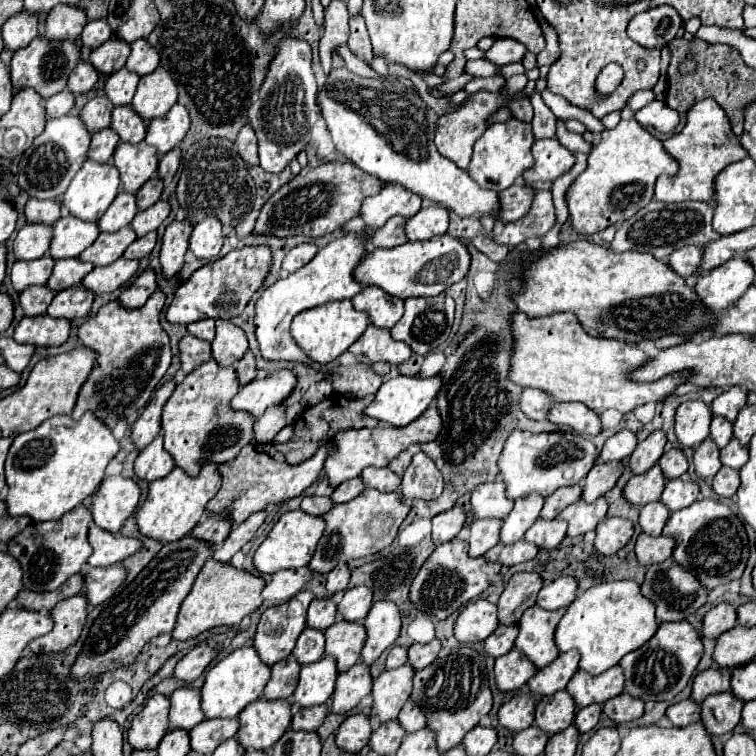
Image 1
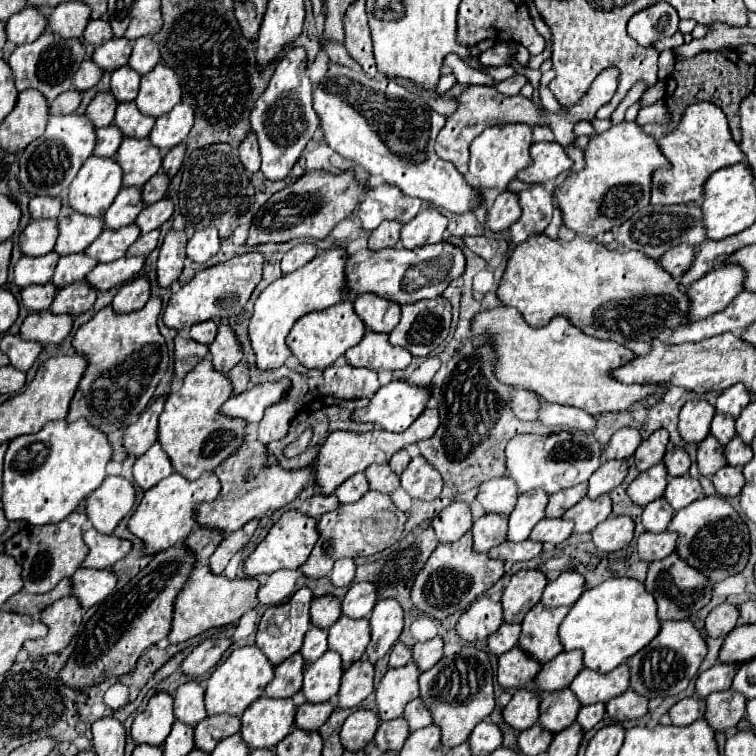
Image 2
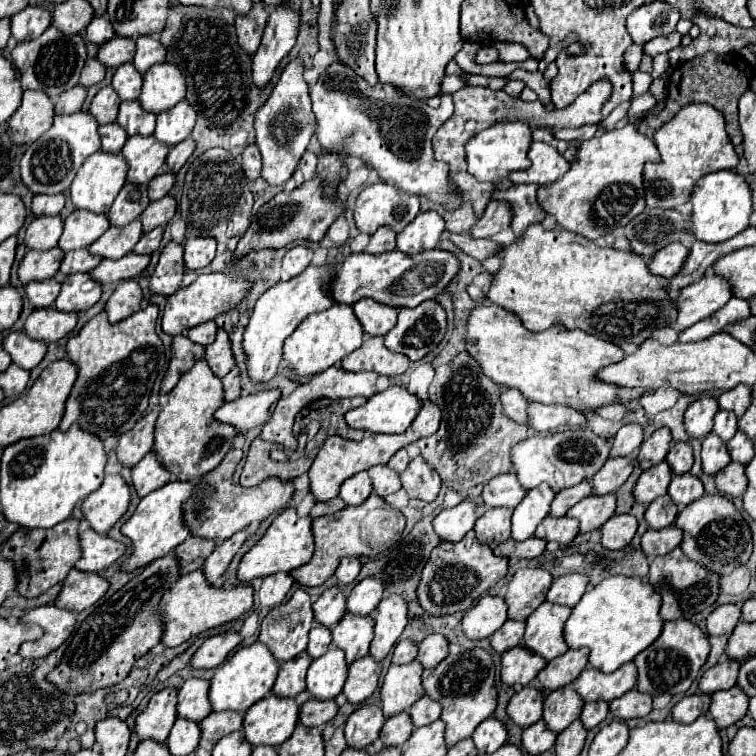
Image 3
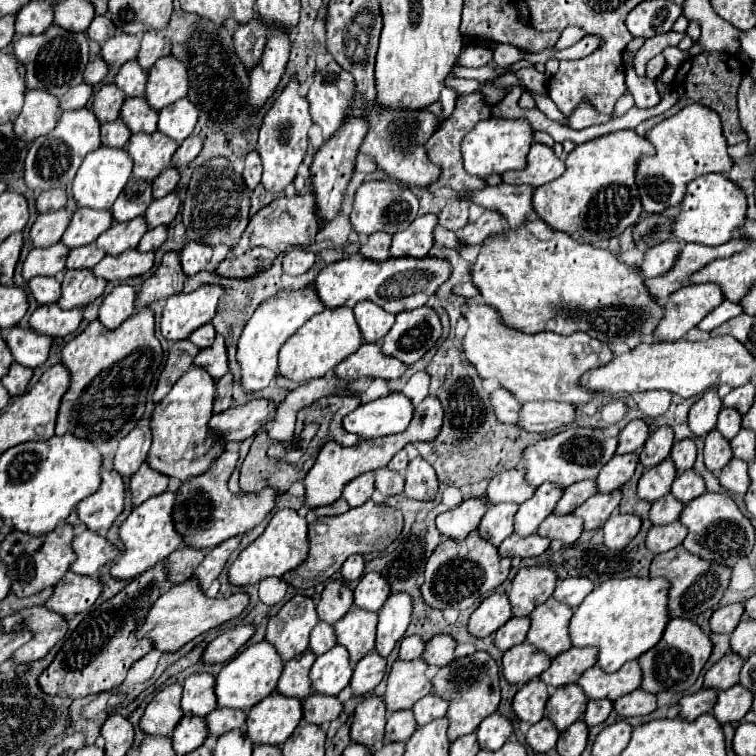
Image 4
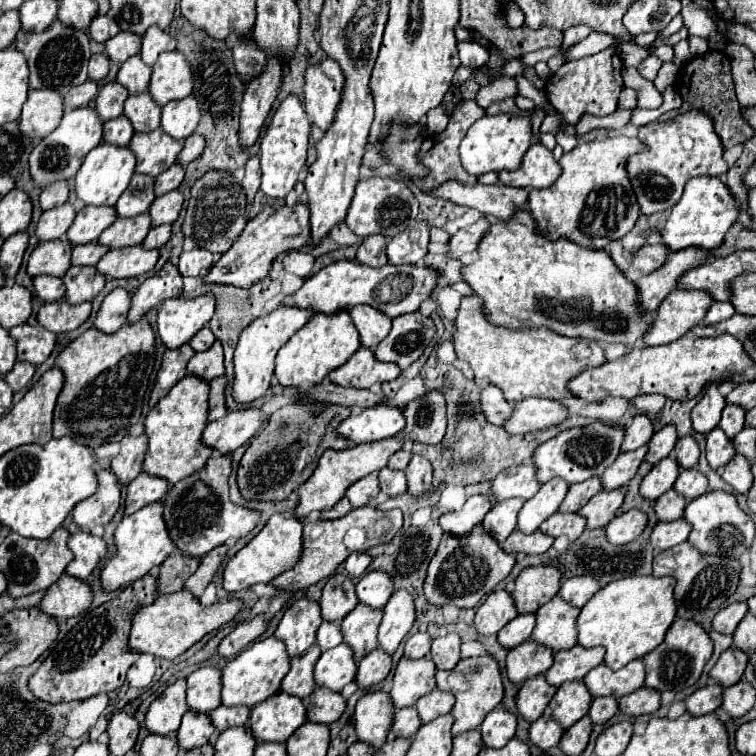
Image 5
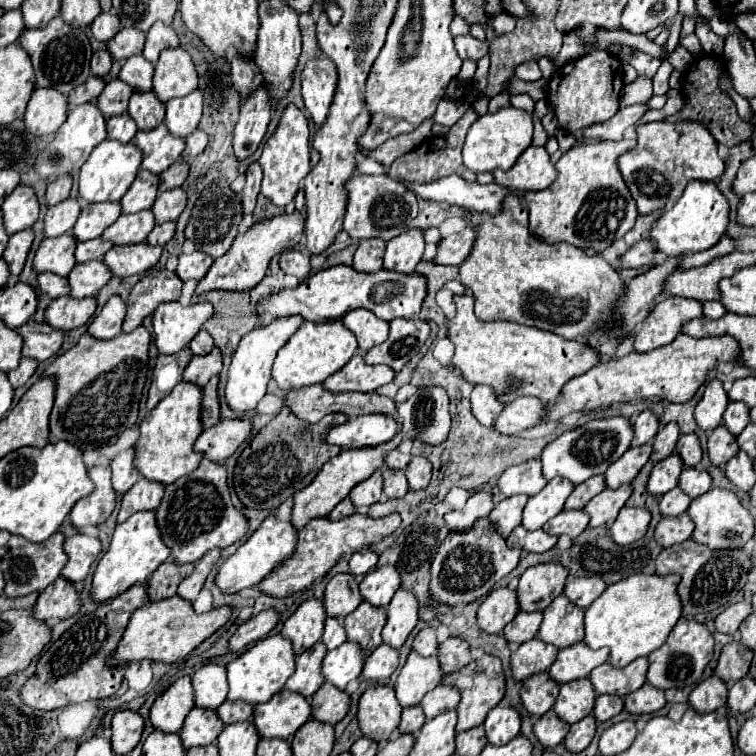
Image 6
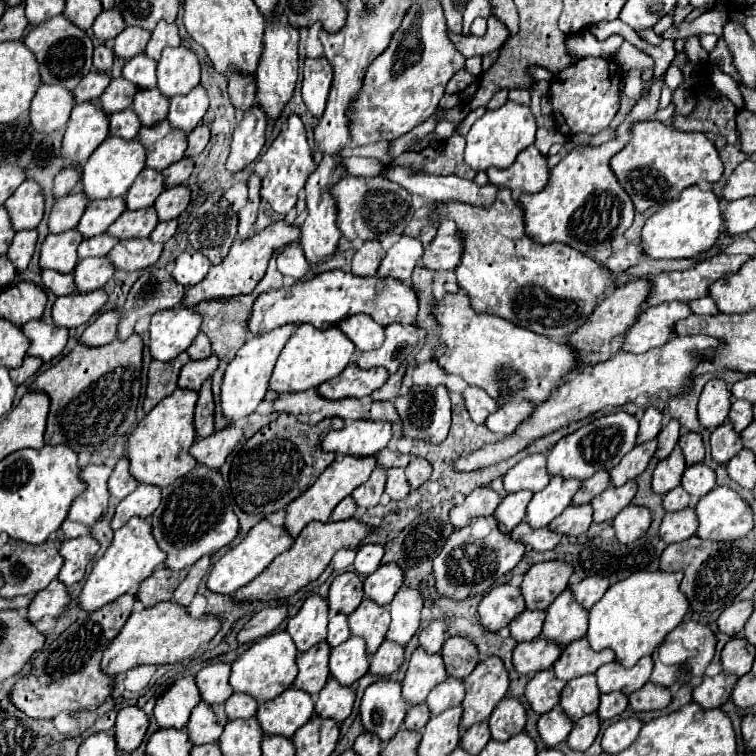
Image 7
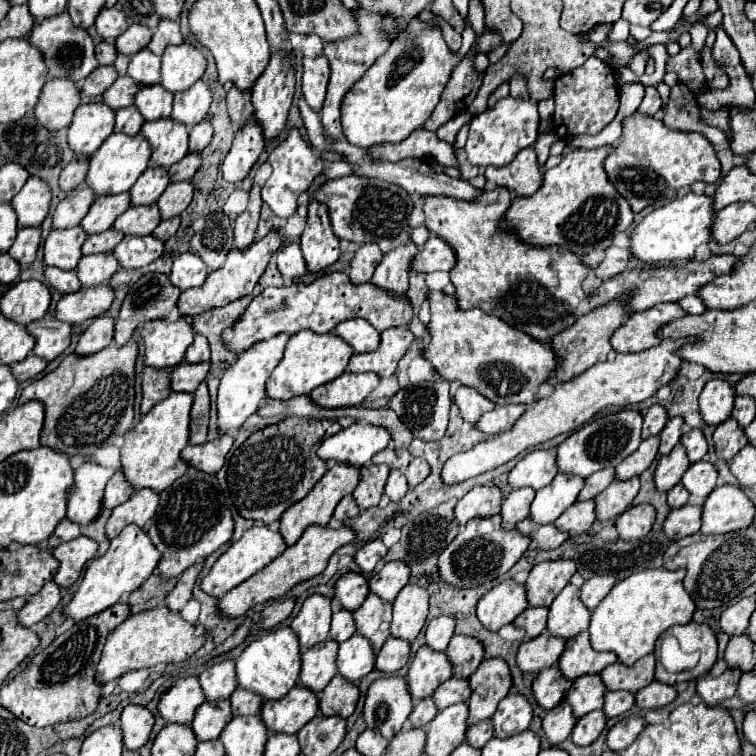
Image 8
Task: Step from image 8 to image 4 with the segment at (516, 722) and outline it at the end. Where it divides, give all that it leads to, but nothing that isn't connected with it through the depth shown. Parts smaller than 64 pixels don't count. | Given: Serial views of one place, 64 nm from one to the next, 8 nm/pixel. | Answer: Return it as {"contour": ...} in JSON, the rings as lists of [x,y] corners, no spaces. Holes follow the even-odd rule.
{"contour":[[[498,712],[486,716],[486,720],[478,726],[476,736],[478,736],[478,744],[482,750],[500,750],[502,744],[508,740],[508,736],[512,734],[512,724],[510,720],[506,720],[504,716],[500,716]]]}

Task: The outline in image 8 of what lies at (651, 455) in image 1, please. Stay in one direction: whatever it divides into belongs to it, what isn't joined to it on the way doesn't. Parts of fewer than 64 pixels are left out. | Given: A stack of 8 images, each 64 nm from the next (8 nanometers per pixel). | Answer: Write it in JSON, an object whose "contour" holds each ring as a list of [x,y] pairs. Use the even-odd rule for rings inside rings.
{"contour":[[[670,418],[664,426],[664,430],[660,432],[660,450],[658,456],[668,456],[672,452],[672,448],[680,442],[680,428],[682,428],[684,420],[680,418]]]}

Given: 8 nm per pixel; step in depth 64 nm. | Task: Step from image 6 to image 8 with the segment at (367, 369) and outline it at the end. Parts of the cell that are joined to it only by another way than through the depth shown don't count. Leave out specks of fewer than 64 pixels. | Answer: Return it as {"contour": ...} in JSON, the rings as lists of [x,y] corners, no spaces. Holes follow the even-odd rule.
{"contour":[[[344,372],[336,380],[322,384],[312,392],[312,400],[324,408],[338,406],[356,406],[360,404],[376,386],[380,384],[380,376],[374,372]]]}

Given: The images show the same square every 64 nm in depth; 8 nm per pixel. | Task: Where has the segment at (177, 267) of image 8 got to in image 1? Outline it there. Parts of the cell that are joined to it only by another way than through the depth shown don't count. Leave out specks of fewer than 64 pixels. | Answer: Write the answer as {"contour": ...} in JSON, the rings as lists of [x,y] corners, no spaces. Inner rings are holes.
{"contour":[[[208,216],[202,222],[198,222],[192,230],[190,236],[190,250],[194,252],[196,258],[202,260],[210,260],[214,256],[218,256],[222,242],[224,242],[224,234],[222,234],[222,224],[216,216]]]}

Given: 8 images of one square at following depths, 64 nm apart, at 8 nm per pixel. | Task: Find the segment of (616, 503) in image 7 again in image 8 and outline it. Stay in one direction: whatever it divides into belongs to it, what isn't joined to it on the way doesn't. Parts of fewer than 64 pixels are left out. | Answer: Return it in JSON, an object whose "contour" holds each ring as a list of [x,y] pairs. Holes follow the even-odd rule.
{"contour":[[[632,478],[626,482],[612,482],[604,492],[600,492],[596,502],[596,520],[612,520],[620,516],[626,508],[630,508],[632,500],[640,490],[640,480]]]}

